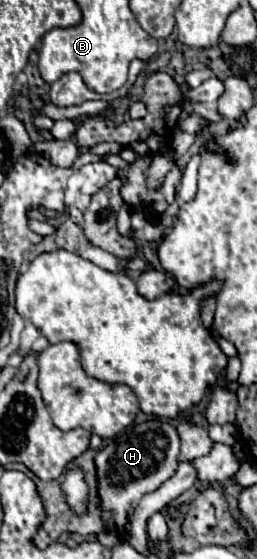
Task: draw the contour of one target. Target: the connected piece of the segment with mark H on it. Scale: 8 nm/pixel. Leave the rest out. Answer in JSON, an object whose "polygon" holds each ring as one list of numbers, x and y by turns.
{"polygon":[[147,420,143,424,129,426,125,432,121,432,113,440,109,440,107,446,97,452,97,456,95,456,97,496,99,496,99,514,101,514,101,522,103,522,105,528,117,530,119,534,129,532,133,512,135,512,139,500,145,494,157,490,165,480,169,480,175,474,175,470,179,466,179,460,177,460,179,458,179,448,181,448,179,434,167,420]]}

